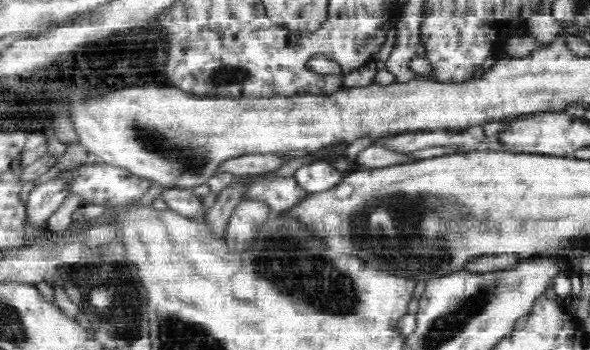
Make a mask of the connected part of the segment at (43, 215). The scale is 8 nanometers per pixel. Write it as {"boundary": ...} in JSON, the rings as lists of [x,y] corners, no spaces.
{"boundary":[[[58,176],[34,186],[26,202],[29,223],[32,227],[47,229],[49,217],[68,197],[68,187],[70,184]]]}

